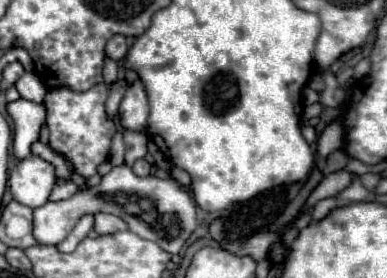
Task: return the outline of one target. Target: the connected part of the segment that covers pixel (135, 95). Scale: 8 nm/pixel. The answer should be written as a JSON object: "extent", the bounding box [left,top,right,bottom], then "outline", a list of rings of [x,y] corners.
{"extent":[120,82,148,132],"outline":[[[134,82],[120,102],[120,124],[132,132],[146,132],[148,98],[142,82]]]}

